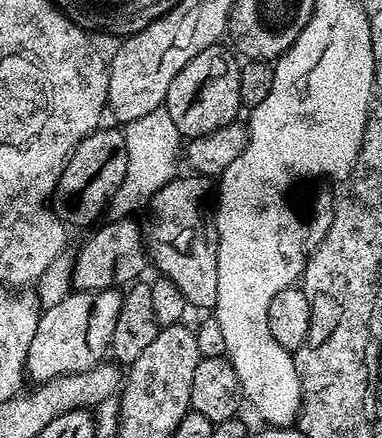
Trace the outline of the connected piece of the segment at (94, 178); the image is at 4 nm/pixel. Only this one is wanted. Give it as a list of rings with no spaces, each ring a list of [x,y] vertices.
[[[98,128],[88,134],[74,148],[72,156],[65,163],[65,170],[57,181],[55,209],[62,222],[73,226],[85,226],[88,222],[96,223],[105,205],[117,197],[117,189],[123,184],[127,172],[127,148],[125,136],[120,129],[105,130]]]

